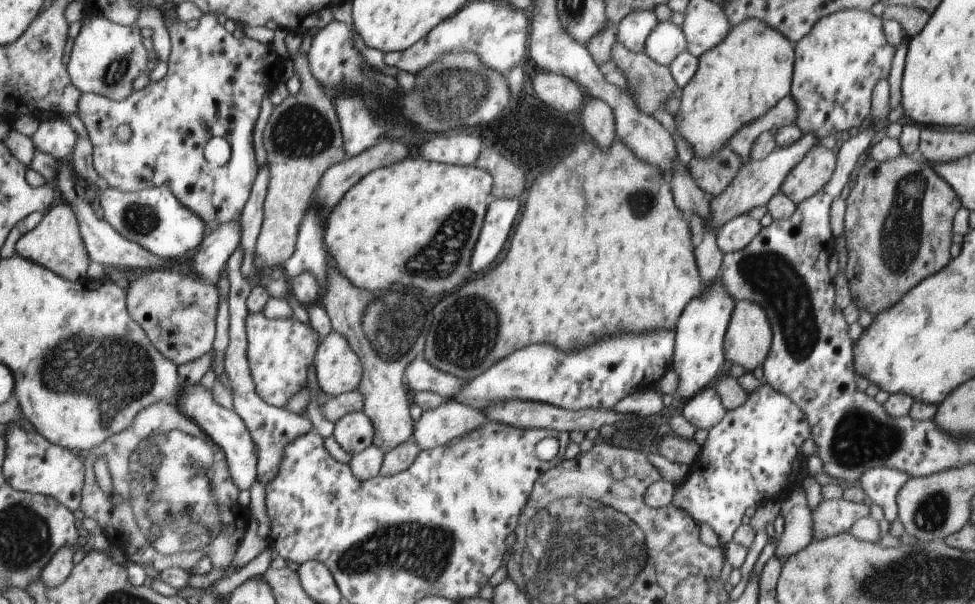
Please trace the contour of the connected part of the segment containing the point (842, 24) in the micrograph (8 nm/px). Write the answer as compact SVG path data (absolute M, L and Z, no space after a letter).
M844 9L822 17L812 30L794 44L795 61L789 95L797 106L798 125L803 135L813 134L818 139L839 135L844 130L859 130L871 112L871 96L878 81L888 78L895 50L887 41L882 18L870 11Z

